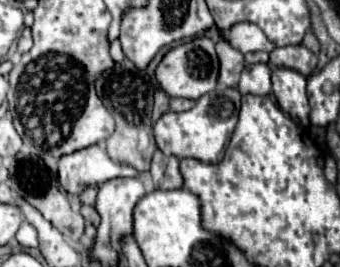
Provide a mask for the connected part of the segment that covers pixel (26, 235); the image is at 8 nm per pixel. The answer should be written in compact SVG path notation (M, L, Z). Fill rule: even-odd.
M23 221L23 223L21 223L21 229L17 231L17 241L19 241L19 245L29 247L29 249L39 247L37 231L35 231L35 227L33 227L29 221Z

